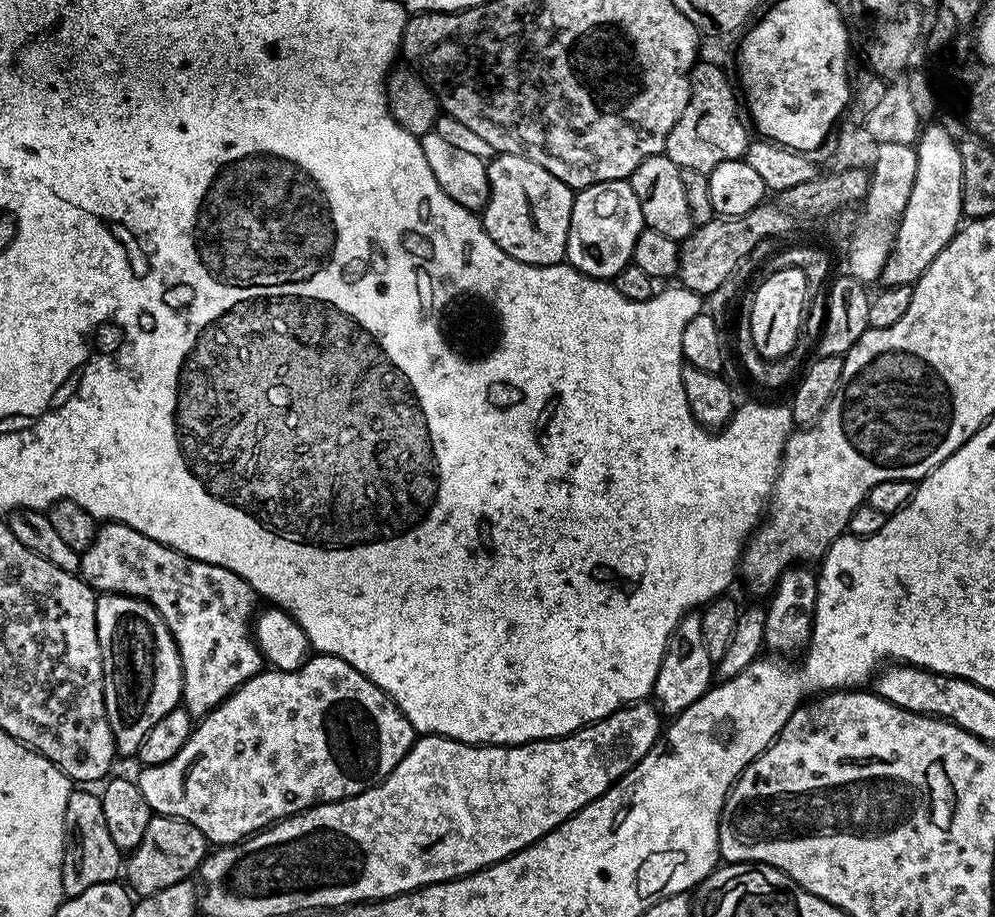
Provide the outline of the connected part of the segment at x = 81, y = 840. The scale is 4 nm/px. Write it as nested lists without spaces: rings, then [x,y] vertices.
[[[74,790],[68,795],[64,815],[64,861],[62,862],[62,886],[65,897],[82,894],[90,886],[111,884],[122,872],[122,849],[114,846],[110,838],[110,826],[106,826],[106,814],[102,802],[94,791]]]

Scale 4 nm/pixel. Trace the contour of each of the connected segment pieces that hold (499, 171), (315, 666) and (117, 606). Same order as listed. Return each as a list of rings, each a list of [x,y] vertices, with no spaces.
[[[508,152],[505,154],[505,156],[496,156],[493,158],[493,160],[489,159],[487,161],[488,166],[488,204],[483,208],[482,210],[482,223],[484,226],[484,229],[486,230],[486,234],[490,234],[490,238],[494,238],[494,242],[498,247],[500,247],[507,256],[510,258],[514,258],[518,262],[522,262],[523,264],[537,264],[538,267],[544,268],[547,264],[558,264],[561,263],[565,259],[564,251],[566,250],[566,238],[570,234],[570,210],[572,209],[572,197],[574,195],[573,189],[568,188],[566,186],[566,182],[562,182],[558,178],[554,178],[554,174],[550,174],[550,170],[546,170],[544,167],[542,167],[538,162],[534,162],[530,159],[530,157],[526,154],[519,154],[520,156],[515,156],[514,153]]]
[[[316,654],[305,660],[304,665],[298,670],[289,672],[261,670],[257,676],[250,677],[241,688],[231,692],[217,708],[213,708],[193,727],[186,746],[182,746],[182,750],[178,750],[178,754],[174,754],[170,762],[162,762],[158,766],[141,767],[140,776],[135,777],[135,782],[142,790],[142,798],[146,798],[146,802],[152,807],[155,815],[182,818],[190,822],[190,826],[198,826],[198,830],[202,830],[202,834],[208,839],[209,845],[227,846],[239,844],[241,840],[247,840],[249,836],[263,832],[264,829],[279,824],[281,820],[287,820],[290,816],[296,816],[307,808],[314,808],[317,804],[345,800],[370,790],[375,784],[381,784],[392,773],[394,766],[402,762],[402,758],[412,749],[412,743],[417,738],[416,729],[404,717],[400,707],[371,678],[354,670],[354,666],[350,666],[342,658]]]
[[[101,595],[96,601],[96,633],[102,654],[106,718],[110,722],[117,753],[121,757],[132,758],[135,757],[138,746],[142,746],[142,738],[150,734],[150,726],[154,726],[154,722],[158,722],[162,714],[170,714],[170,710],[174,710],[181,703],[184,671],[180,665],[180,655],[158,610],[154,610],[154,606],[137,596]]]

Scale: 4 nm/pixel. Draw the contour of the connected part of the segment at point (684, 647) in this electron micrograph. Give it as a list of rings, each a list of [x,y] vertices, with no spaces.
[[[696,610],[684,613],[678,626],[670,634],[658,678],[652,687],[655,703],[661,713],[669,717],[686,710],[686,706],[694,706],[694,702],[698,702],[698,698],[702,698],[702,694],[706,694],[714,684],[714,661],[705,649],[700,615]]]

